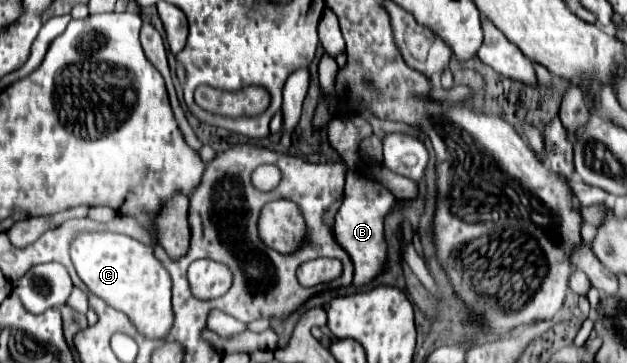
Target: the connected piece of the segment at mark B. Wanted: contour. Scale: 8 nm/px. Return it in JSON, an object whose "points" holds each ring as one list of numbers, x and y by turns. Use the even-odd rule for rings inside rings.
{"points":[[347,171,345,175,345,199,341,203,339,213,335,215,335,233,337,241,345,245,345,251,351,255,353,265,355,265,355,279,353,287,363,287,371,283,377,275,385,271,387,265,387,243,385,243,385,233,383,233,383,217,391,209,395,201,395,195,387,191,381,183,365,179,357,175,355,171],[347,189,351,189,351,201,347,201]]}

